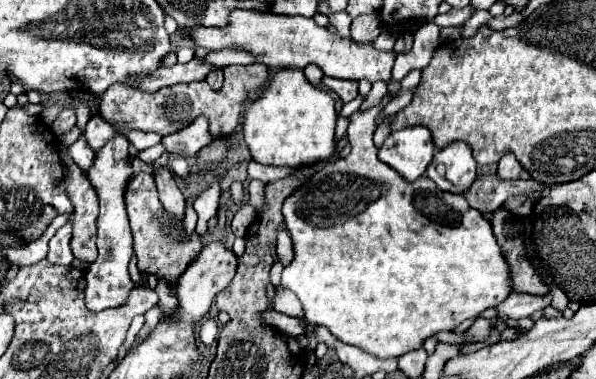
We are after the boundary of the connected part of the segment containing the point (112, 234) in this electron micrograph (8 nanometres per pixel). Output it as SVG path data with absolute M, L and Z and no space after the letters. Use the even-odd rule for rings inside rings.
M116 135L110 139L102 149L94 155L94 167L86 173L90 179L98 203L100 203L100 215L98 215L98 259L88 267L86 271L86 307L94 313L110 309L110 307L122 307L126 303L130 291L134 289L134 281L128 273L128 261L132 257L132 233L128 227L128 215L124 205L124 191L132 179L132 167L128 161L128 141L122 135Z

